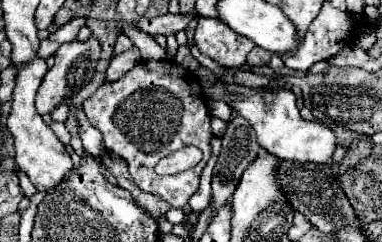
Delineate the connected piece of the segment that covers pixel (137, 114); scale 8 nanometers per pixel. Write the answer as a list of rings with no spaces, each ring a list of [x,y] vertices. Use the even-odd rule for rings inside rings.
[[[149,61],[149,69],[135,65],[117,81],[105,81],[83,103],[83,111],[93,127],[103,135],[103,145],[109,153],[121,157],[129,165],[129,173],[139,189],[153,193],[171,207],[181,209],[199,187],[199,177],[207,165],[211,151],[211,115],[201,97],[199,81],[175,61]],[[195,145],[203,151],[203,159],[181,177],[161,177],[155,173],[155,163],[173,149]]]

